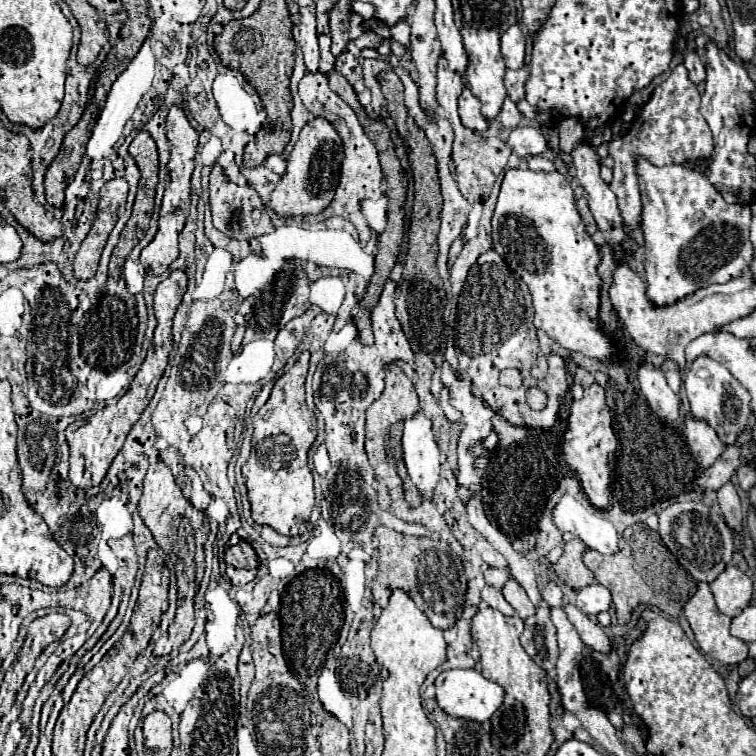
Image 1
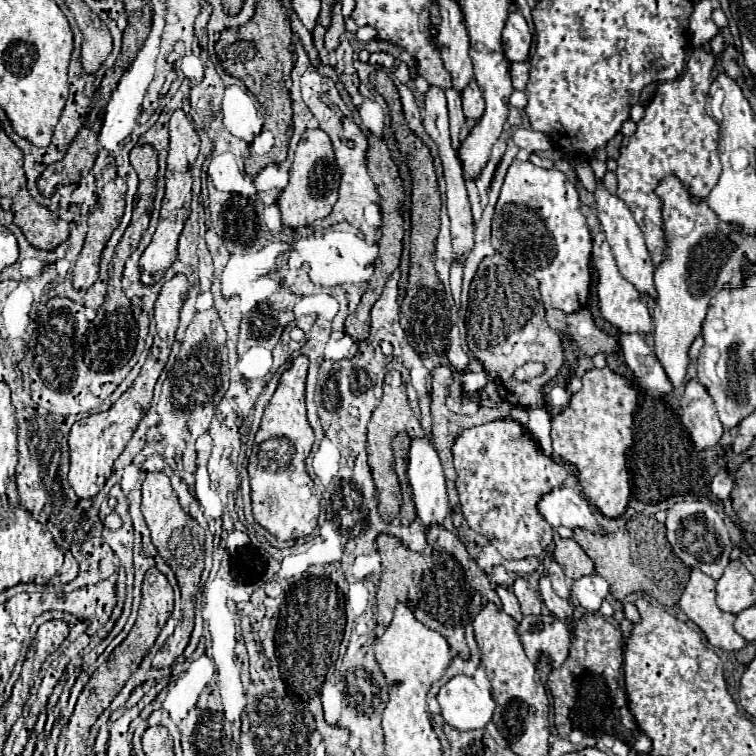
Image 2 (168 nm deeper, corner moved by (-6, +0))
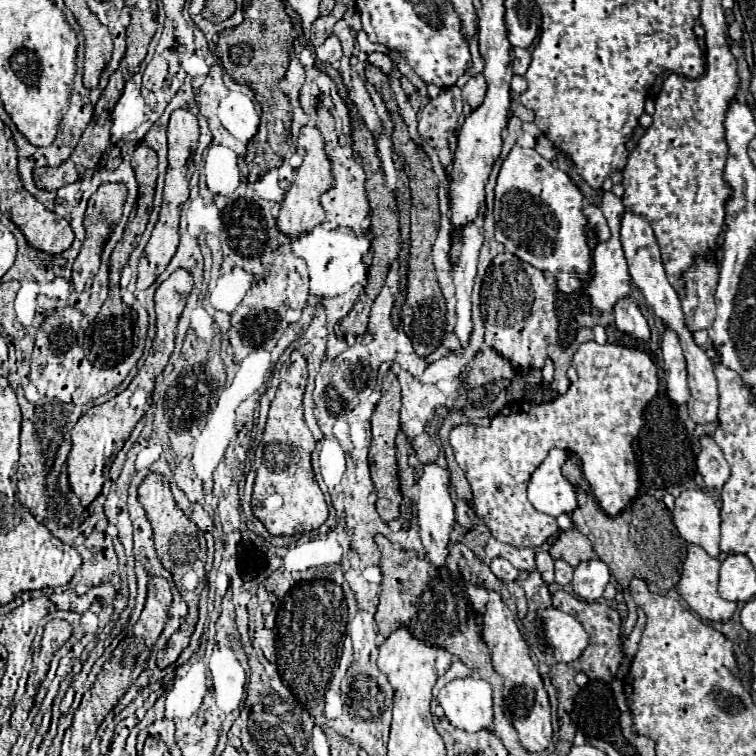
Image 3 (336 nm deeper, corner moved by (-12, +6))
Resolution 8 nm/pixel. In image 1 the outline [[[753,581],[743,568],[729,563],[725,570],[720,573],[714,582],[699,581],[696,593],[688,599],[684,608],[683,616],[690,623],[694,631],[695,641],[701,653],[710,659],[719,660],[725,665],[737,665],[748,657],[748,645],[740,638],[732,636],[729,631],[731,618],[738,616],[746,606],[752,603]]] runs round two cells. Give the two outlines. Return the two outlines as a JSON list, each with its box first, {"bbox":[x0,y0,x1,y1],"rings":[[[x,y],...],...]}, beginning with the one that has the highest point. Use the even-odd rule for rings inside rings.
[{"bbox":[709,563,753,618],"rings":[[[729,563],[709,585],[718,610],[729,618],[753,604],[753,581],[741,567]]]},{"bbox":[682,581,748,665],"rings":[[[699,581],[697,583],[696,593],[693,593],[692,597],[688,599],[688,602],[682,608],[682,613],[690,623],[690,628],[694,631],[699,650],[706,657],[719,660],[725,665],[737,665],[748,657],[748,645],[730,633],[731,618],[718,610],[710,591],[710,585],[707,582]]]}]

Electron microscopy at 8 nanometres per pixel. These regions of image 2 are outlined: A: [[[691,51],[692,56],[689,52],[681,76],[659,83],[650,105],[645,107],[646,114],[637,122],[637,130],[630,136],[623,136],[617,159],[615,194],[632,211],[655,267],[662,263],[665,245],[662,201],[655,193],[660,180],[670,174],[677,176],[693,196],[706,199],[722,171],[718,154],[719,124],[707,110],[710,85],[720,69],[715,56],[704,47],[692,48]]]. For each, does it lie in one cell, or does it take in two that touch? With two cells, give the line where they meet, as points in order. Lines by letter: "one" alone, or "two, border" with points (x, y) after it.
A: one

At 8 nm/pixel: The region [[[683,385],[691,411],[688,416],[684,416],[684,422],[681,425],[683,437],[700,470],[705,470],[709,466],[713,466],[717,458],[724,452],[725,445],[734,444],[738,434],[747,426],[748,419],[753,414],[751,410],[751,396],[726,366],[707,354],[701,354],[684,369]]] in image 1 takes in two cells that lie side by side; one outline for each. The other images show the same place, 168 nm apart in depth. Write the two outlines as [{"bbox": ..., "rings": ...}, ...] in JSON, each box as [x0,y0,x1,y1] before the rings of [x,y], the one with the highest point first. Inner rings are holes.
[{"bbox":[683,354,753,444],"rings":[[[701,354],[684,369],[683,385],[692,415],[708,422],[722,443],[734,444],[736,437],[747,426],[748,419],[753,414],[748,390],[740,384],[726,366],[707,354]]]},{"bbox":[681,413,725,470],"rings":[[[692,413],[684,416],[681,428],[689,452],[699,465],[700,470],[713,466],[725,448],[725,444],[720,441],[714,428],[705,420],[696,418]]]}]

